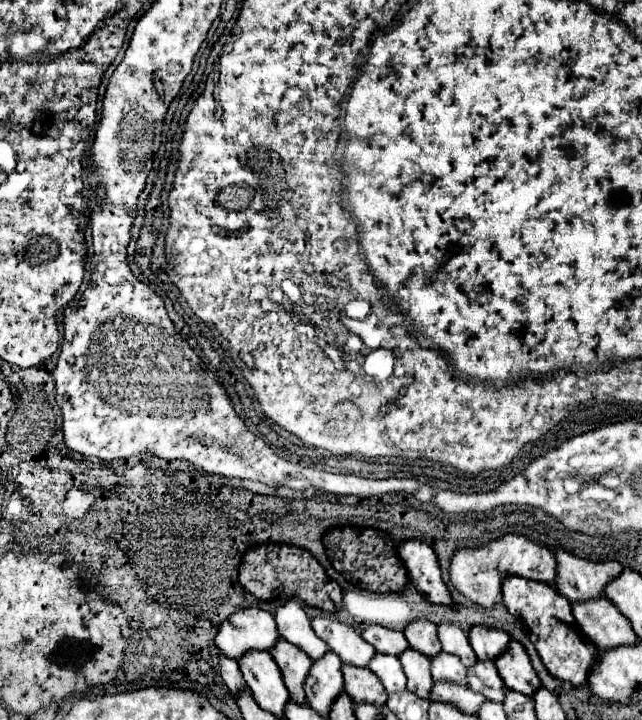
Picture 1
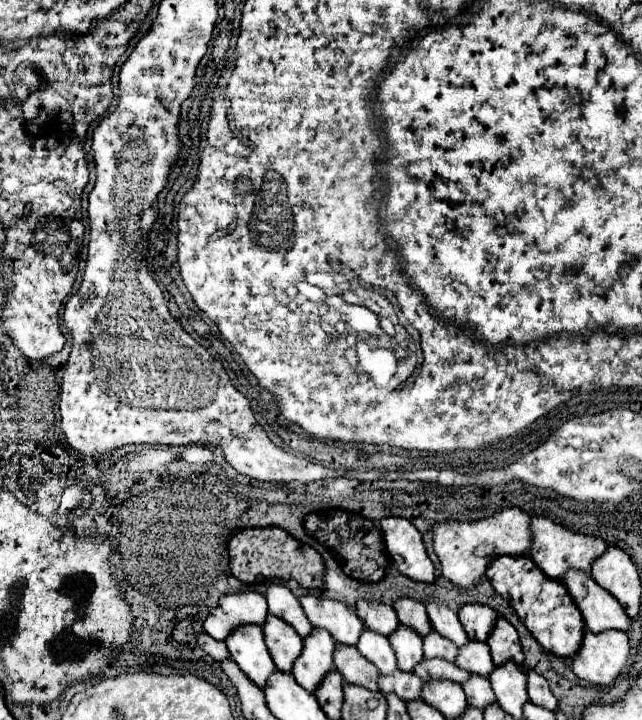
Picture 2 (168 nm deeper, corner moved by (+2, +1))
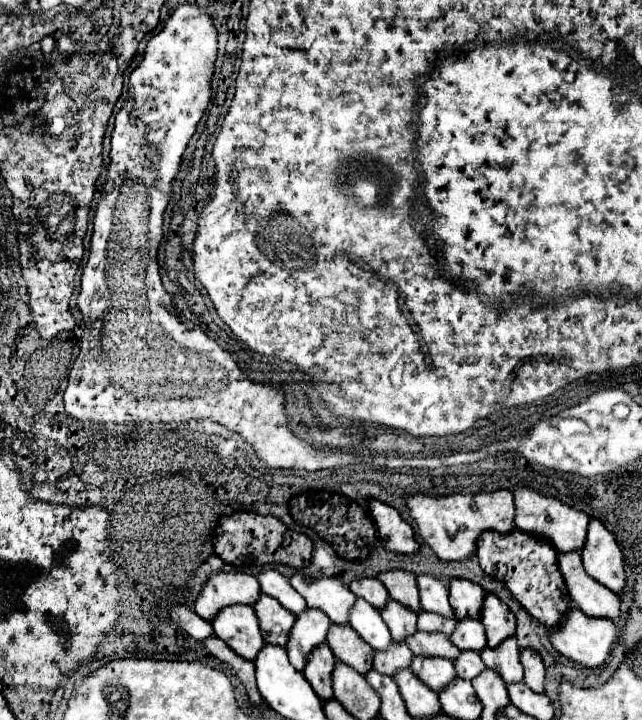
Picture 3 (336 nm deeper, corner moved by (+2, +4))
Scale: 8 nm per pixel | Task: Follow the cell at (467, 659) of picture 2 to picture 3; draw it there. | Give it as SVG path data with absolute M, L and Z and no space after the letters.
M473 618L459 620L455 632L451 634L451 642L461 652L463 650L481 652L483 648L487 648L487 634L485 634L485 628L483 628L481 620L473 620Z

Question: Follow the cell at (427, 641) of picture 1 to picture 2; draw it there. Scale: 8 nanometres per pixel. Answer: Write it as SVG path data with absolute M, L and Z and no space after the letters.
M401 597L397 601L393 601L393 609L397 611L397 617L403 625L415 629L421 637L425 637L433 625L427 617L427 611L425 611L425 605L417 599L411 599L411 597Z

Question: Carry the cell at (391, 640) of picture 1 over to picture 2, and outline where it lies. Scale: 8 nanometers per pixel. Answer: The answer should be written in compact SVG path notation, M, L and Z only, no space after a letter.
M361 599L361 601L357 601L357 613L363 619L365 627L369 627L377 633L383 633L383 635L393 633L399 625L395 609L383 601Z

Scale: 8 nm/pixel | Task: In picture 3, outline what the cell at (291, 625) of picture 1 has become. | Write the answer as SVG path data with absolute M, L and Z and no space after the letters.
M273 568L263 570L257 576L257 580L261 584L261 592L263 594L275 598L283 608L287 608L295 616L299 616L307 608L307 604L303 602L303 596L299 592L295 592L293 586L289 584L289 578L285 578L277 570L273 570Z

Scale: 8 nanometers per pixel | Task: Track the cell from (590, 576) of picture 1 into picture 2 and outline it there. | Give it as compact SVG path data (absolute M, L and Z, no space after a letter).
M531 517L529 523L531 529L531 551L529 557L543 569L543 573L551 579L563 579L567 569L581 569L581 571L591 571L591 563L605 551L605 541L601 537L593 535L583 535L575 533L559 523L555 523L549 517Z

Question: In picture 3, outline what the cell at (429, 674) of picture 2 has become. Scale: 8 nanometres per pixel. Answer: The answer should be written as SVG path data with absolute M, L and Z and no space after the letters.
M415 632L407 638L407 646L415 656L439 656L447 660L455 660L461 652L451 644L451 640L445 634L427 634L427 632Z

